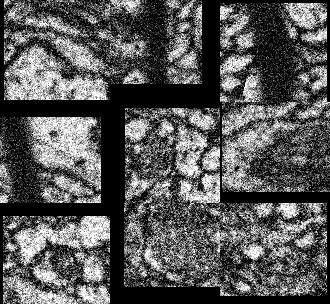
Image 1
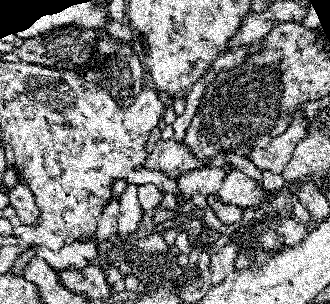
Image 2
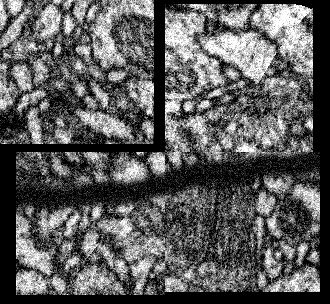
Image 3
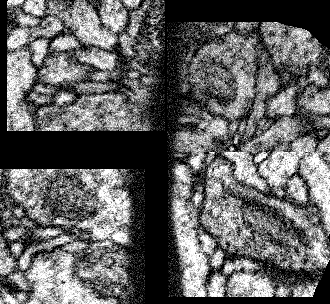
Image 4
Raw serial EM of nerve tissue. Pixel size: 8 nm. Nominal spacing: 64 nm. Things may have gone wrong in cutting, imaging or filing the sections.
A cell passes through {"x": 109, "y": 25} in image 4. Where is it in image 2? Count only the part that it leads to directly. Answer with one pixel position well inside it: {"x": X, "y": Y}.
{"x": 237, "y": 188}

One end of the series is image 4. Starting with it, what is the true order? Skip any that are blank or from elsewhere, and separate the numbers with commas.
4, 3, 1, 2

